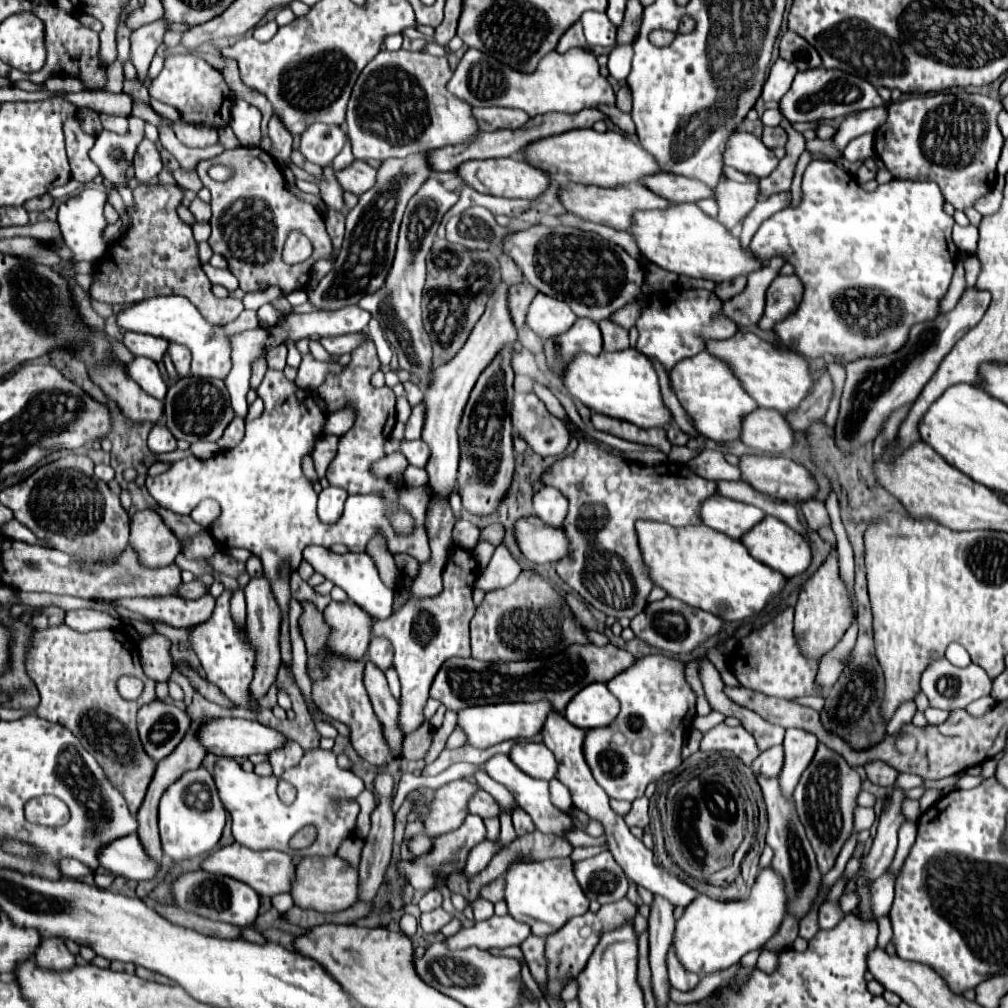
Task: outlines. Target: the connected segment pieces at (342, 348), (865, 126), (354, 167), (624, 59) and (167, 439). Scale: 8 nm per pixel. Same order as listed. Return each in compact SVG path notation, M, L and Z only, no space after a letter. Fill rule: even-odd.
M346 334L346 336L334 336L334 338L320 338L320 344L326 348L328 354L342 356L352 352L358 344L364 342L362 334Z
M882 106L850 114L844 118L844 122L840 124L838 132L832 140L838 150L843 151L851 139L866 134L866 132L878 130L884 122L886 122L886 108L882 108Z
M354 160L350 166L334 172L334 176L338 178L338 184L352 192L354 196L360 196L364 194L366 190L370 190L374 186L374 180L376 180L376 170L372 166L368 166L366 162L362 160Z
M618 44L610 52L608 60L608 70L616 80L626 80L630 74L630 64L632 64L632 44Z
M154 424L148 436L148 448L154 454L164 454L176 450L176 438L170 436L170 430L164 424Z

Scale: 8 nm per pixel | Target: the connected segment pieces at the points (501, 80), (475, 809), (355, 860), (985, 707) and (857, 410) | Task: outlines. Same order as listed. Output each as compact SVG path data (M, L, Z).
M470 48L452 80L446 86L456 98L464 100L470 106L504 106L504 108L520 108L530 118L546 112L566 112L574 114L582 108L594 108L600 104L614 104L614 90L608 80L600 74L600 66L596 64L596 56L586 52L584 48L570 48L564 54L548 52L536 66L536 72L526 74L518 72L496 58Z
M480 790L470 800L470 812L472 814L478 814L482 818L492 818L492 816L500 816L502 814L502 808L500 808L500 804L488 792Z
M348 838L348 840L342 842L342 846L340 846L340 850L338 850L338 856L340 856L344 862L348 862L352 868L358 868L362 846L364 846L364 840L362 840L362 838Z
M984 696L984 698L976 700L976 702L972 702L972 704L970 704L966 710L968 710L970 714L974 714L974 716L980 716L980 714L988 712L992 706L994 706L994 700L992 700L990 696Z
M966 288L960 296L954 310L940 314L934 320L916 324L910 330L910 340L906 346L890 356L878 356L878 358L860 358L856 362L844 364L846 370L846 384L842 392L842 404L840 414L836 420L836 440L838 446L846 452L854 452L864 442L876 438L882 420L894 412L896 408L914 402L926 382L932 378L932 374L938 370L938 364L942 358L954 348L954 344L970 330L974 328L990 304L990 292L974 288Z

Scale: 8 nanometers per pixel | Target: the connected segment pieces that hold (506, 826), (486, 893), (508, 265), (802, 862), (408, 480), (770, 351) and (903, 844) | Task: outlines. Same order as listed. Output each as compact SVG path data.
M502 814L500 816L500 822L502 822L502 834L500 834L500 844L508 844L516 838L516 832L514 832L514 826L512 826L512 818L510 814Z
M500 876L500 878L496 878L496 880L492 880L490 884L486 884L486 886L482 886L480 888L480 896L484 898L484 900L490 900L492 904L496 904L496 902L500 902L502 898L504 898L504 876Z
M500 256L500 266L502 266L502 280L509 286L522 282L522 272L516 268L516 264L508 256Z
M758 774L758 784L762 786L764 802L768 806L768 834L766 834L766 844L774 850L774 860L772 868L784 878L786 882L786 894L788 894L788 914L796 914L798 918L804 918L816 900L820 892L820 880L822 874L818 872L814 850L806 838L804 826L798 818L796 804L792 798L782 794L778 778L766 778L764 774Z
M408 466L408 470L404 472L404 484L406 486L424 486L426 484L426 472L414 466Z
M738 330L728 340L706 340L706 352L712 356L718 356L722 362L730 366L742 388L756 400L762 408L778 410L780 414L786 414L806 398L806 394L812 388L812 376L808 362L786 348L776 348L774 344L758 338L750 330Z
M906 820L902 822L902 828L898 830L898 850L896 850L896 856L894 856L894 862L892 866L888 868L890 872L894 872L898 876L900 868L902 868L902 860L908 856L912 844L916 840L916 822L914 820Z

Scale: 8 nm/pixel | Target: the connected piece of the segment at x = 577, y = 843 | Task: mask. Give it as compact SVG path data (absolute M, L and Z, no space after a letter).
M574 827L572 830L570 830L566 835L565 838L569 840L571 845L573 847L583 847L583 846L602 846L605 845L606 839L604 836L590 839L587 838L587 834L584 833L584 831L581 831L580 829L577 829Z

